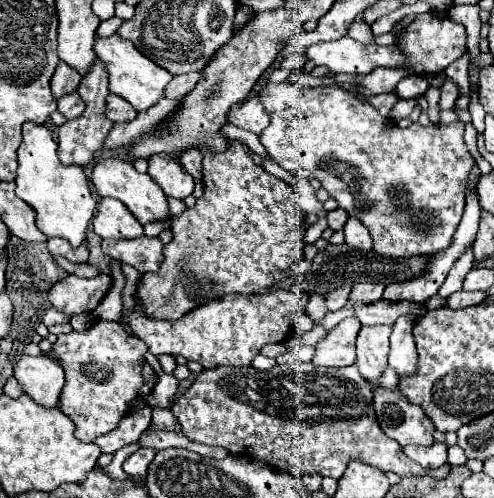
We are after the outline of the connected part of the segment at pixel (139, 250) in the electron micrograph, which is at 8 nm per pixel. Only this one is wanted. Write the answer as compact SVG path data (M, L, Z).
M133 238L133 240L103 240L103 252L113 260L137 268L141 274L157 272L163 260L163 244L159 238Z

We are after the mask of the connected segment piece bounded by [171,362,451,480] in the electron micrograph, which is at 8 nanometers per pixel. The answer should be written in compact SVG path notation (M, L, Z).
M295 362L287 366L277 364L267 372L259 372L251 366L217 366L213 370L201 370L189 390L173 400L171 412L189 440L209 446L221 446L233 456L265 460L265 464L271 464L273 468L289 472L293 476L317 472L321 476L339 480L351 460L361 460L383 472L391 470L399 476L433 476L441 480L451 472L449 462L439 466L437 470L421 468L403 454L401 446L395 440L381 432L373 410L373 390L365 382L365 378L359 376L355 364L339 370L315 368L311 362Z

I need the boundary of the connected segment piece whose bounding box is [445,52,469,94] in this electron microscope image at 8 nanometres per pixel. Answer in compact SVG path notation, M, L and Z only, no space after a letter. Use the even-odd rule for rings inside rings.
M465 52L459 60L451 63L451 66L445 70L447 78L455 78L457 84L461 84L461 94L469 92L469 79L468 79L468 65L469 65L469 52Z

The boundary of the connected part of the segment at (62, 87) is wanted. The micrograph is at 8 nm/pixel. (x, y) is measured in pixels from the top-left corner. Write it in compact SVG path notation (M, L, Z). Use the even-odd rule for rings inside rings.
M59 62L57 68L55 68L55 74L51 78L53 98L59 100L61 96L75 92L77 86L79 86L79 82L81 82L81 76L77 76L77 72L73 72L65 62Z

